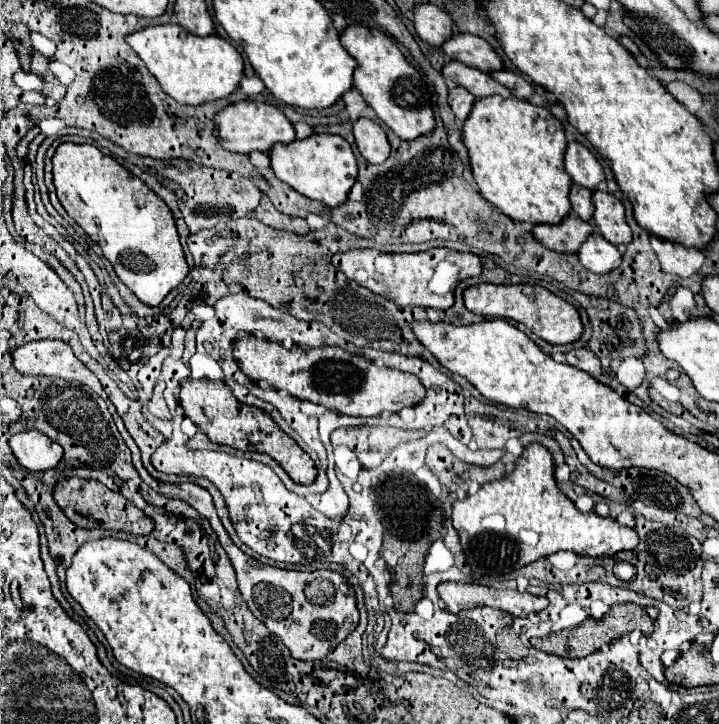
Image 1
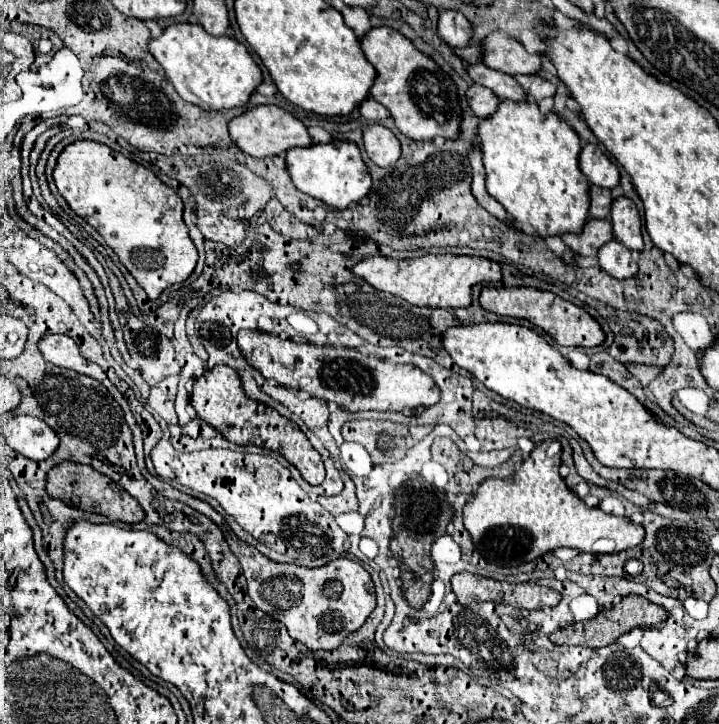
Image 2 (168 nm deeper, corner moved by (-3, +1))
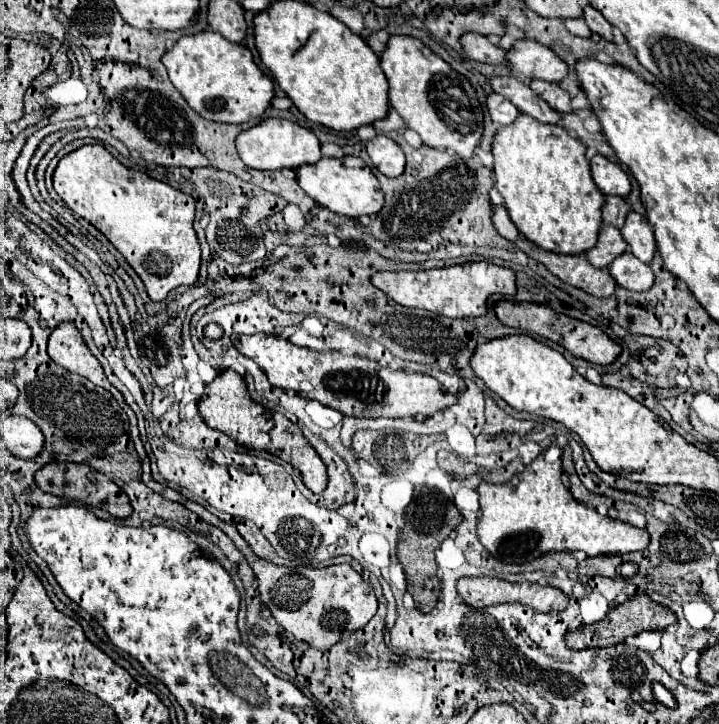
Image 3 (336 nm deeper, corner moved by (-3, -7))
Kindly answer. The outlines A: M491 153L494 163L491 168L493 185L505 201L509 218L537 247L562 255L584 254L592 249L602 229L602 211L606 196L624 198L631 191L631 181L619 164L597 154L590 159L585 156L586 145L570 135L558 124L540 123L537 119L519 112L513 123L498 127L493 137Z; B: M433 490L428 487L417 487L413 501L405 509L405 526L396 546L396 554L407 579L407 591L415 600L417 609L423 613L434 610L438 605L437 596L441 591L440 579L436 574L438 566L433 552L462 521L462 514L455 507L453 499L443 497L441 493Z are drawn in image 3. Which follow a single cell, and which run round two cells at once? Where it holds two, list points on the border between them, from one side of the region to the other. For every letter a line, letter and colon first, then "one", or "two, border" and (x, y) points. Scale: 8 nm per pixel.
A: two, border (590, 161), (589, 169), (592, 180), (606, 195)
B: one

